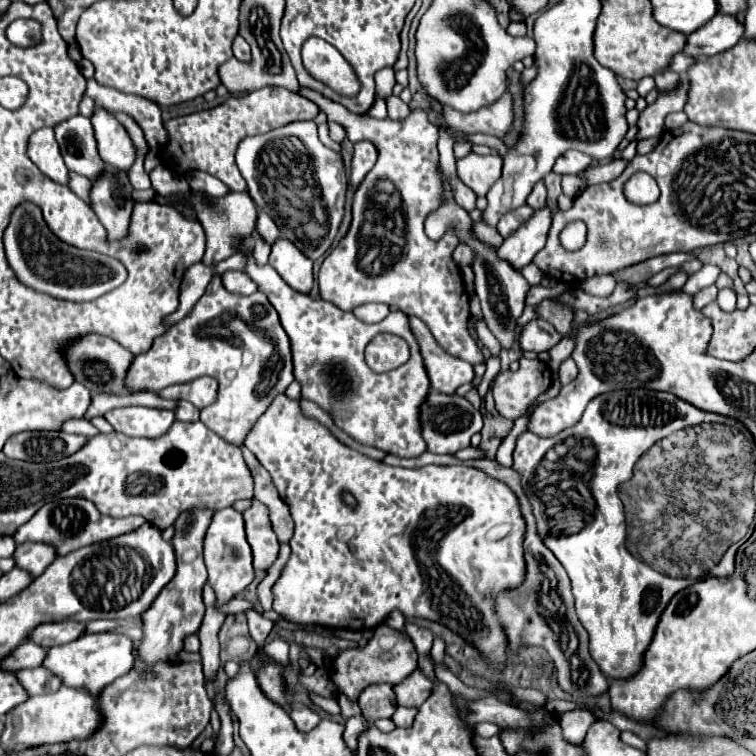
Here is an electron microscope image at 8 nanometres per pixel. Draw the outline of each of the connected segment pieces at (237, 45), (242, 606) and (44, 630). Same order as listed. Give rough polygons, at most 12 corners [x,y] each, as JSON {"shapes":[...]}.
{"shapes":[[[235,37],[233,55],[239,61],[251,61],[249,43]],[[241,597],[219,607],[219,611],[229,614],[251,611],[253,603]],[[77,621],[45,623],[31,633],[41,647],[65,645],[85,633]]]}

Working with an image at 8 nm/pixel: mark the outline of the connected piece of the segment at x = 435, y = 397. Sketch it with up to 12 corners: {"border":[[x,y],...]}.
{"border":[[429,391],[419,407],[429,453],[469,447],[483,417],[459,395]]}

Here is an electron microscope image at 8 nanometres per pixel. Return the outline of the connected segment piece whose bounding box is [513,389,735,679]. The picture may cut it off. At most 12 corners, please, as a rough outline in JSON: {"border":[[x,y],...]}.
{"border":[[611,391],[513,469],[593,659],[639,671],[671,579],[627,547],[619,483],[659,439],[735,421]]}

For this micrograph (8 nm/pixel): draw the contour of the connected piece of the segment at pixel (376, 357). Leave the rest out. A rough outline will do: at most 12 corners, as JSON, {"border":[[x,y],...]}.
{"border":[[397,335],[369,341],[365,361],[375,373],[403,365],[409,351]]}

